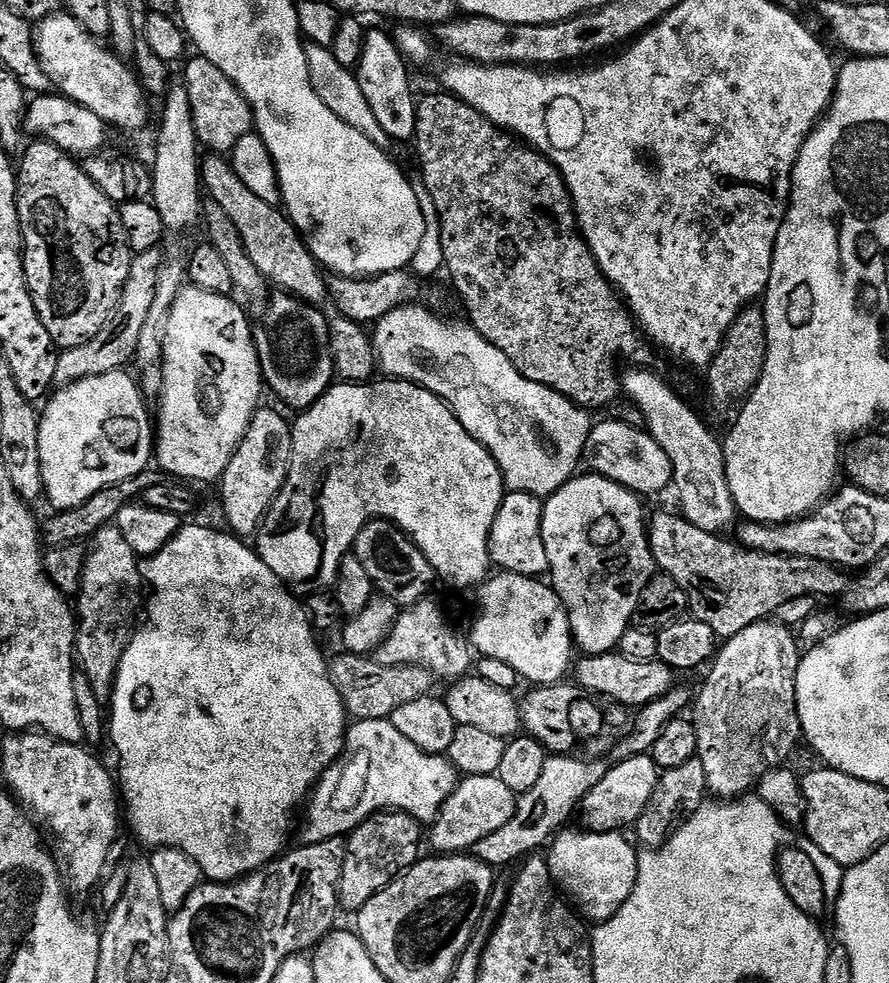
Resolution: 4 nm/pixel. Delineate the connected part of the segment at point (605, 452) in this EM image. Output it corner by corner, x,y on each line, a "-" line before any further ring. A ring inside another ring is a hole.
604,418
601,424
600,421
593,423
584,447
584,460
595,475
618,482
623,488
629,488
644,498
672,484
670,458
666,458
666,450
658,446
656,439
644,428
626,426
611,418

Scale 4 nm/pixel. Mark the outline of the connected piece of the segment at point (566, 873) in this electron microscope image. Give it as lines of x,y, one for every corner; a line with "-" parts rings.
583,830
584,832
568,831
561,831
551,841
550,847
546,852
548,869
557,889
571,901
575,911
585,921
603,922
614,918
614,914
618,914
618,910
622,910
626,898
630,898
630,894
634,890
634,882
638,874
638,862
636,861
638,855
637,849
632,849
623,840
623,835
620,832
593,832
591,830

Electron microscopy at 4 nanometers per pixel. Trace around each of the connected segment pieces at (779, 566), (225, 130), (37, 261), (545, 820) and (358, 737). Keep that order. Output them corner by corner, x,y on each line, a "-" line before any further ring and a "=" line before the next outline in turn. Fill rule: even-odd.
660,512
656,517
651,517
647,525
648,544
652,547
652,557
656,560
657,569
665,576
672,576
688,599
688,607
695,619
706,622
710,630
714,630
717,638
729,638
739,631
746,629
759,620
775,617
778,606
791,602
794,598
811,596
843,597
848,589
850,576
845,569
830,562
818,562
810,558
798,558
797,556
779,556
778,554
766,554
765,552
752,552
748,548
741,548
739,543
725,538
723,535
706,530
698,530
685,520
683,515
672,512
=
199,54
193,57
192,61
189,59
183,65
185,68
182,83
190,98
196,138
209,153
231,153
239,139
253,131
252,108
246,102
244,95
237,90
236,84
230,82
230,78
226,78
226,74
222,74
222,70
214,66
214,62
=
32,142
32,145
30,144
23,149
22,155
19,157
19,159
21,158
20,164
18,160
19,188
16,201
20,215
20,233
24,236
24,273
28,289
34,298
34,306
42,318
42,326
46,326
46,330
50,330
50,338
56,343
57,349
63,350
90,342
90,338
94,338
106,327
108,319
115,314
116,308
120,304
122,290
126,286
126,278
130,278
130,266
134,253
132,247
128,245
128,235
122,226
119,207
113,204
110,198
106,198
106,194
102,194
102,190
98,190
96,183
89,178
78,163
77,157
68,155
57,144
47,142
=
549,755
546,770
542,770
542,778
538,778
534,790
523,793
517,799
516,812
510,818
510,822
506,822
502,830
486,834
482,842
470,849
471,855
486,862
494,870
501,870
500,868
506,867
507,864
515,865
539,853
567,825
564,823
571,818
575,808
577,811
581,807
586,794
590,794
590,790
594,790
594,786
598,786
598,782
606,778
609,767
609,761
604,758
586,760
579,756
=
391,719
386,720
356,720
348,729
348,734
344,738
344,751
340,753
340,757
324,771
320,781
310,793
310,799
307,801
306,809
308,813
304,816
304,844
321,844
330,838
338,838
339,836
347,837
357,826
364,823
365,820
372,819
377,812
405,812
407,816
413,816
414,819
421,822
431,822
436,819
440,812
440,807
448,801
450,794
454,794
458,783
458,773
456,767
450,763
447,755
435,756
434,754
426,754
422,750
418,750
418,746
414,746
414,742
409,742
398,730
394,730

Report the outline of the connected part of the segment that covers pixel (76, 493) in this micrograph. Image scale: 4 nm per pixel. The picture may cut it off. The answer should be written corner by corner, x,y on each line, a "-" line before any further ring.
120,369
118,371
110,371
102,375
94,375
90,378
79,380
76,383
63,385
57,389
47,401
48,406
41,413
40,426
39,426
39,457
42,461
42,480
45,490
45,499
53,504
53,509
63,510
67,508
76,508
82,506
84,502
92,498
94,494
109,486
116,485
130,479
143,471
150,465
150,458
152,456
152,424
150,416
146,408
146,402
133,378
128,375
127,371

